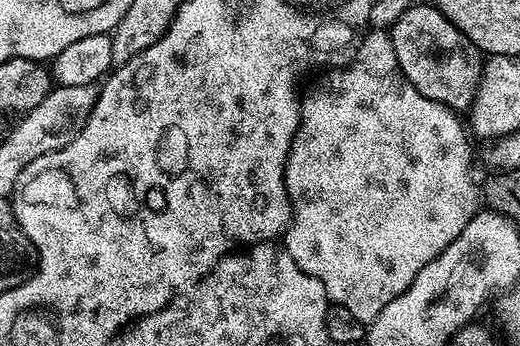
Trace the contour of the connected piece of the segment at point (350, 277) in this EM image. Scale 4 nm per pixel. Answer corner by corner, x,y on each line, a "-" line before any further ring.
385,30
366,31
360,37
352,56
353,61
346,68
337,66
326,71
329,73
319,77
306,92
304,89
303,95
300,97
301,121
297,132
293,135
293,141
283,165
283,183
285,192
289,196
291,209
289,227
283,233
283,239
285,239
283,247
285,253
292,258
299,270
309,274
311,278
317,278
322,283
326,301
347,310
347,314
351,314
351,318
368,326
389,302
394,301
411,286
423,266
435,259
441,251
451,245
451,242
454,242
455,238
459,237
460,231
479,211
479,188
478,185
477,188
473,185
475,148
473,152
472,146
469,145
471,136
466,125
462,119
460,122
456,117
458,115
454,109
446,108
445,105
419,94
419,90
415,90
415,86
411,86
411,82
407,82
407,78
401,72
399,62
395,58
392,35

